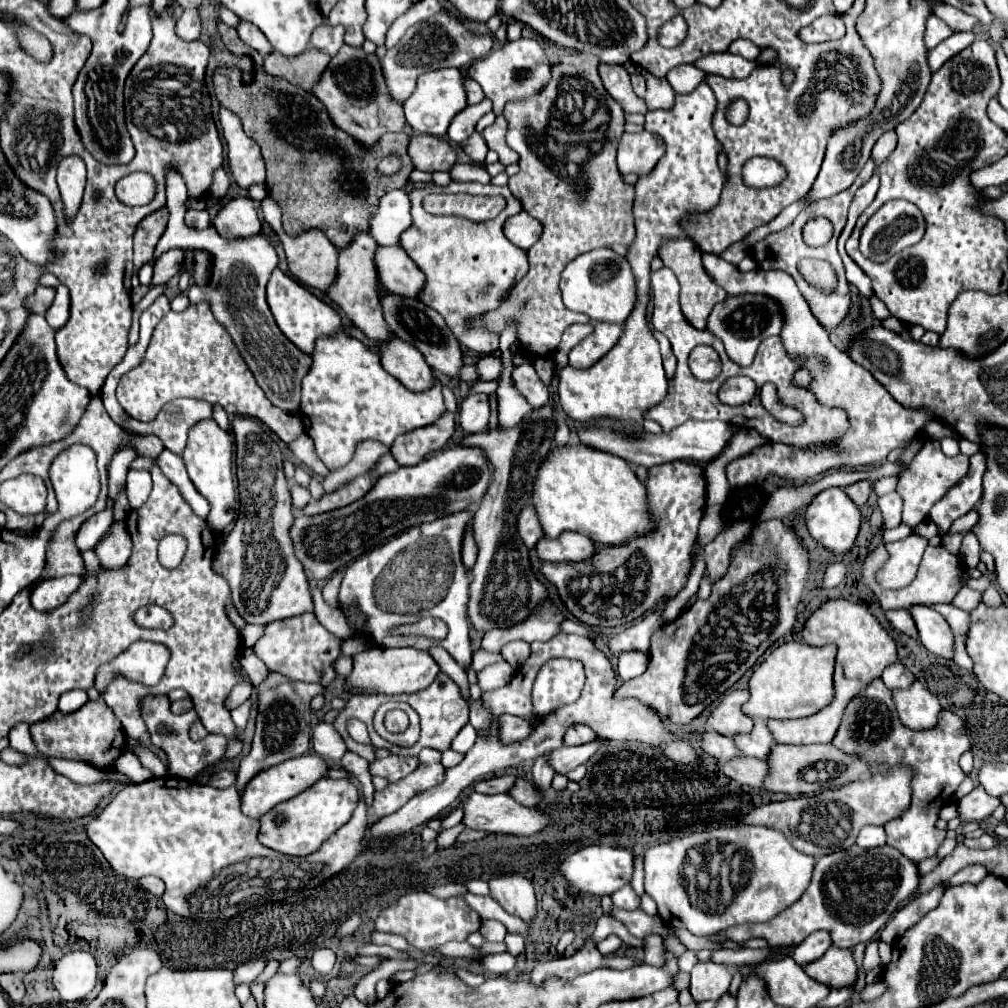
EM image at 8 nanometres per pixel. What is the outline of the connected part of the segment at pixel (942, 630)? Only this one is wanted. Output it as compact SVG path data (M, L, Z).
M922 604L910 606L910 614L914 616L920 642L936 656L952 658L952 630L942 614Z

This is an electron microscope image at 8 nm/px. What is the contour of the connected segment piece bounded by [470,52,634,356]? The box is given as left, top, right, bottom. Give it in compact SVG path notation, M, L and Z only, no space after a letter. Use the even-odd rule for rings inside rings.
M580 52L566 54L558 64L552 66L552 80L538 96L520 102L510 102L504 108L504 116L510 124L506 142L512 150L520 154L520 162L518 162L520 172L508 180L508 188L520 200L522 208L530 216L540 220L544 230L540 239L527 251L528 262L530 262L528 274L512 288L510 296L496 310L472 318L470 326L486 328L490 332L502 334L502 330L510 324L512 318L514 322L518 322L516 326L518 342L522 344L522 348L528 350L528 354L534 356L554 354L546 350L558 348L562 332L568 326L590 322L586 314L572 312L562 304L558 280L564 266L576 256L596 248L606 248L614 244L624 244L624 246L632 244L634 188L622 182L622 176L616 168L616 148L620 136L624 134L624 110L604 90L598 76L598 62L600 60L590 54L580 54Z

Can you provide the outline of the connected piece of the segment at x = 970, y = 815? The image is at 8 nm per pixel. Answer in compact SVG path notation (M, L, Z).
M976 786L968 796L958 800L958 812L962 822L972 822L972 820L984 820L992 816L992 812L1000 806L998 798L988 796L982 786Z

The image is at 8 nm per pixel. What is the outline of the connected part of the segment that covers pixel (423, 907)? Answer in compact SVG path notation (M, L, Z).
M426 892L404 894L396 904L382 910L376 920L376 930L400 934L408 940L410 946L424 950L424 952L430 952L434 946L450 942L450 940L462 942L466 940L470 932L476 932L478 928L480 928L480 916L472 908L468 908L468 904L462 898L440 900Z

